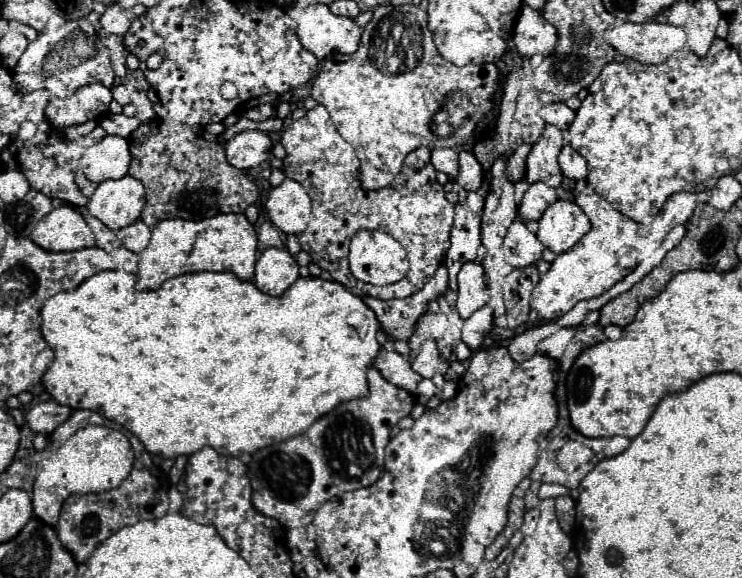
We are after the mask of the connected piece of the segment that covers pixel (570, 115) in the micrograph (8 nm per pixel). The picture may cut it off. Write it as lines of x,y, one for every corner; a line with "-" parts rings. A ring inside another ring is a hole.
551,103
551,105
545,105
541,111
539,111
539,115
547,121
547,123
551,123
551,125
557,125
559,129
569,129
569,125
573,123
573,119
575,119
575,111
571,111
567,105
563,105
563,103

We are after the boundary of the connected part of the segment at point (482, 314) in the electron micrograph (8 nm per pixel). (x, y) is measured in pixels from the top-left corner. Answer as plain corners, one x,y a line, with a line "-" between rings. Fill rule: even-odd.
485,305
485,307
477,309
469,319
465,319
463,331
461,331
461,341
471,351
477,351
483,345
483,341
491,329
493,329
493,311
489,305

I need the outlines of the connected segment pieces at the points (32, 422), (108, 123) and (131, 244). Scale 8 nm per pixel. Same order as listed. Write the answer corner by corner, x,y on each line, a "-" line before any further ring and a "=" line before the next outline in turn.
41,401
37,405
33,405
25,419
31,431
35,433
51,433
59,423
63,423
69,417
71,409
65,405
57,405
55,401
=
106,114
99,125
107,131
107,133
113,133
113,135
119,135
119,137
129,137
135,127
141,125
141,121
137,117
127,117
127,115
120,114
=
137,219
133,225
127,225
115,233
123,241
123,245
133,253
143,251
143,247
147,247
147,243
151,241
151,229
141,219

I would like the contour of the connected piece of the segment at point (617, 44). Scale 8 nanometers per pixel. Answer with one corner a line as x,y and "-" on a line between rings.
661,21
647,23
623,23
611,27
605,33
609,45
621,55
639,63
665,63
675,51
681,51
687,43
683,27
675,27

